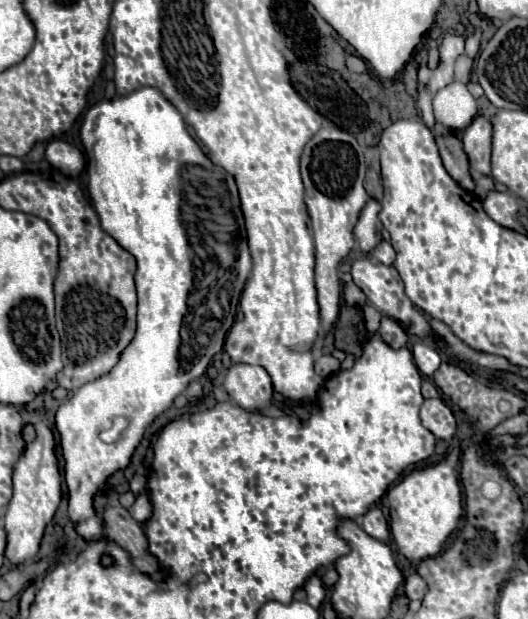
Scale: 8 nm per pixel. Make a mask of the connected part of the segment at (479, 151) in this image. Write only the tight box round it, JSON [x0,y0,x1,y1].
[461,116,491,176]

